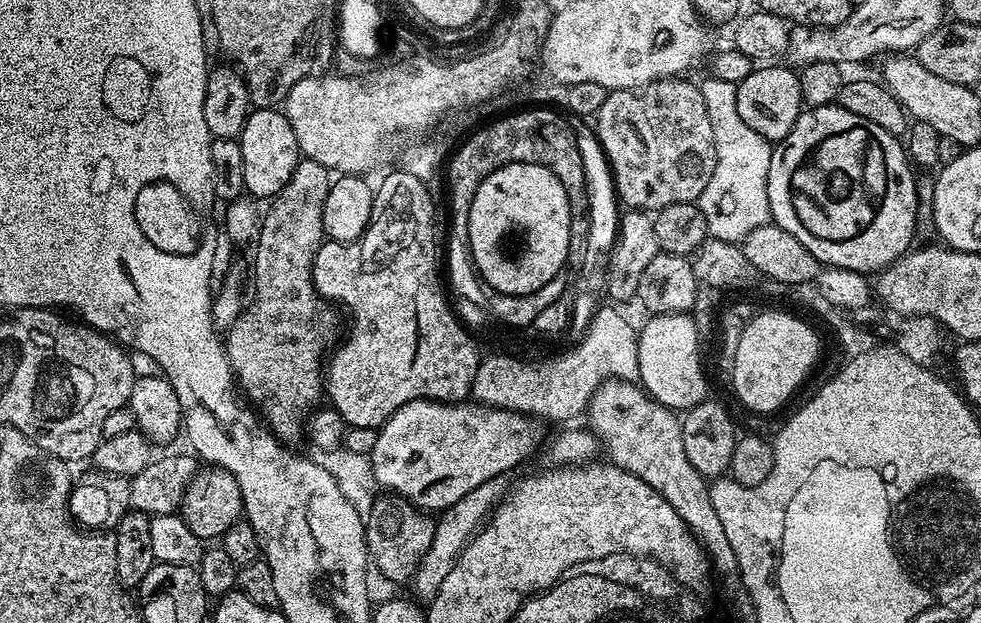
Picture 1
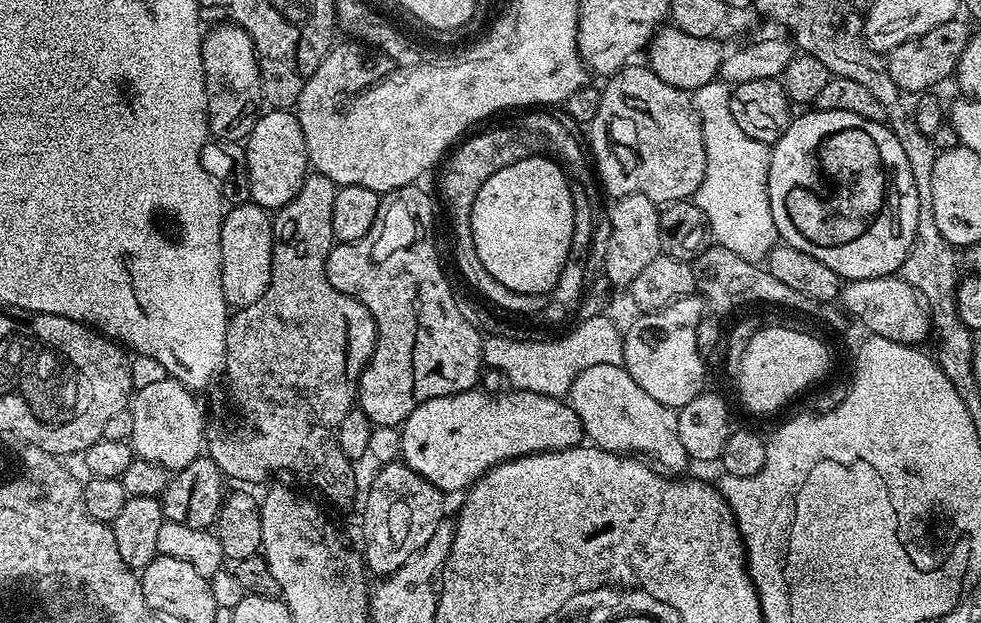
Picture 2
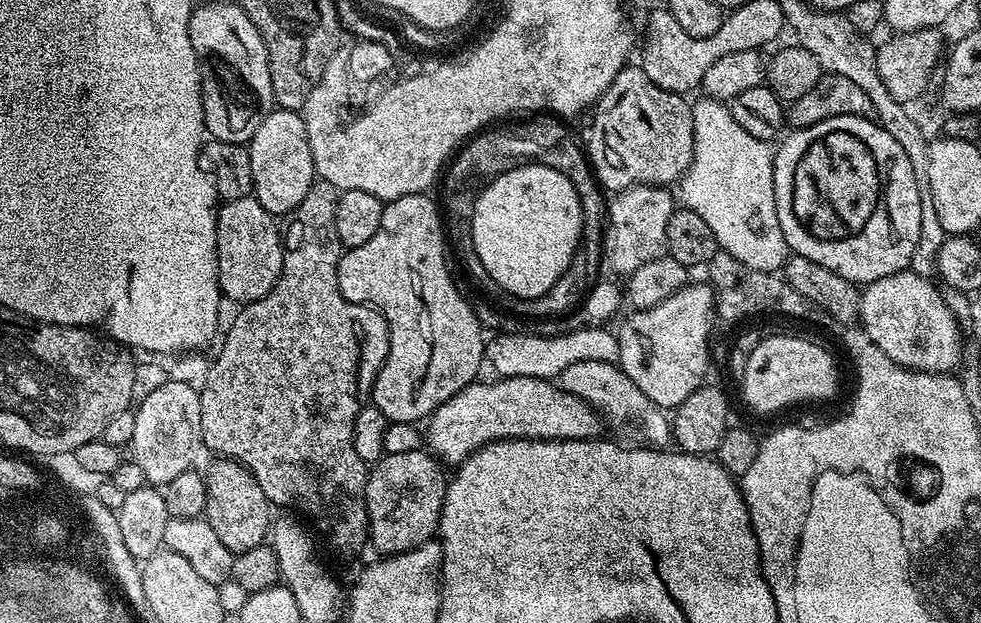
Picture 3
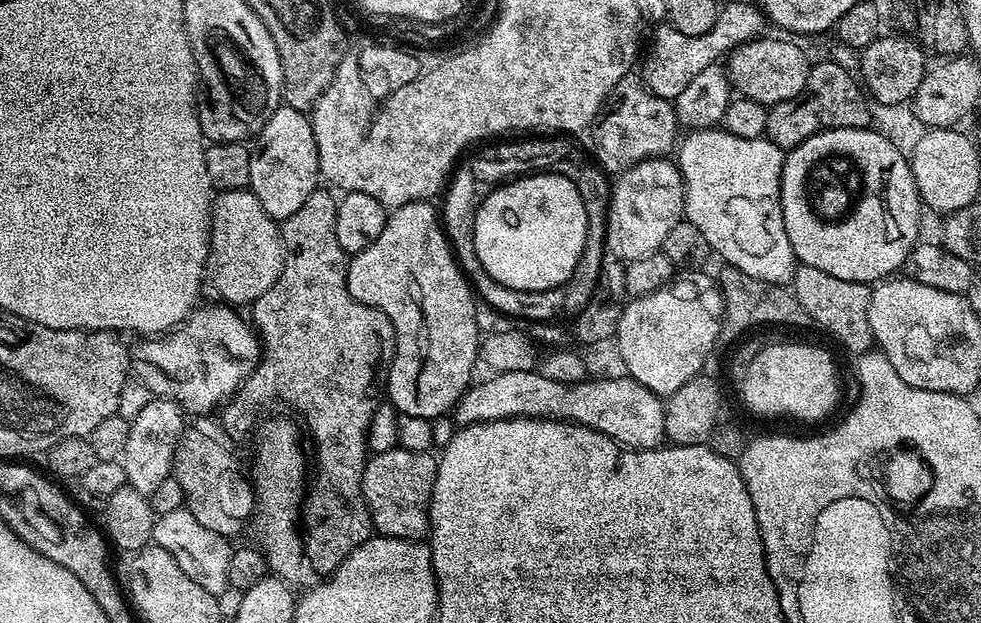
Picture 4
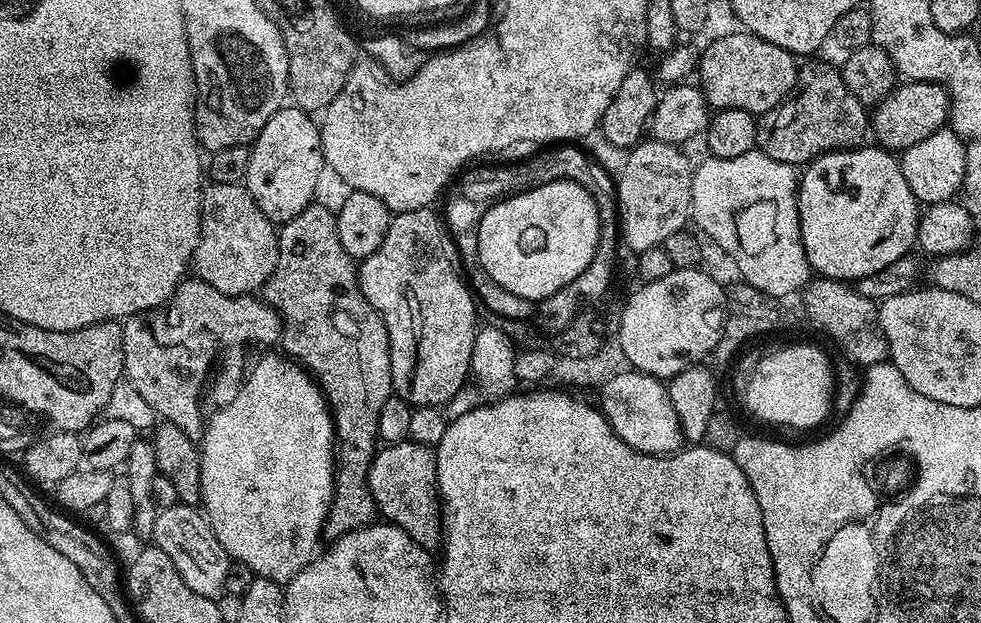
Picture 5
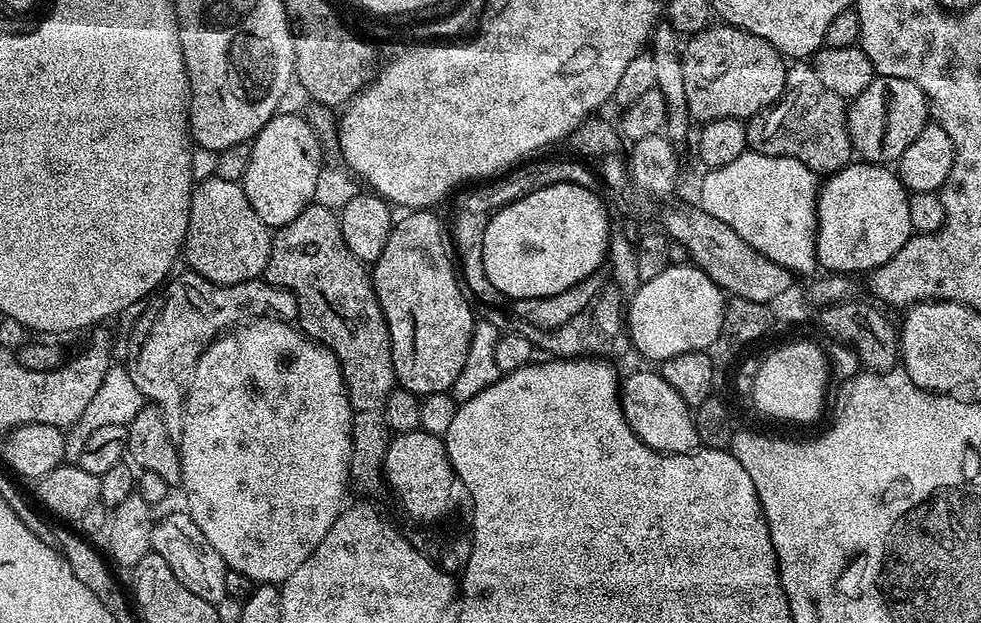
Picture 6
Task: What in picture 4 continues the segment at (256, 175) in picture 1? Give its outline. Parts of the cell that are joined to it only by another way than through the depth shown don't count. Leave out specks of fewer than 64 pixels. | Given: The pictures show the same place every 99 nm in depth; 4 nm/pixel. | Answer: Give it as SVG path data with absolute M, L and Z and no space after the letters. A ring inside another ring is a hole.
M287 106L277 108L260 135L255 137L251 153L248 188L257 196L270 218L277 222L288 220L290 214L295 214L302 207L302 202L317 191L316 179L319 181L322 176L311 119Z

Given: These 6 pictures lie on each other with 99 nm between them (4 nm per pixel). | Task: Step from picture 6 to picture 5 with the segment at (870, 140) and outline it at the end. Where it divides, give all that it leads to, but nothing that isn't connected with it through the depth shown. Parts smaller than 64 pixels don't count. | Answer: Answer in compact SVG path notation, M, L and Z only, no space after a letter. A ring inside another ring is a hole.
M900 82L889 92L885 100L875 105L870 116L870 132L875 143L889 150L903 150L914 146L914 142L922 142L922 138L930 138L940 128L949 123L948 92L941 84L930 82Z

